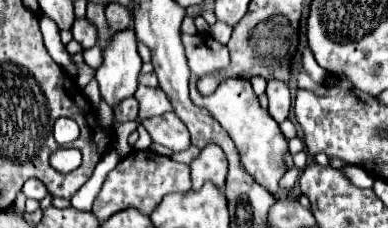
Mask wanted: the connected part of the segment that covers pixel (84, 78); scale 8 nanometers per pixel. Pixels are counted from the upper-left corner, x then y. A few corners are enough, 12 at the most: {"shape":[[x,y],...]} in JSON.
{"shape":[[71,54],[81,88],[93,80],[95,70],[85,64],[83,54]]}

